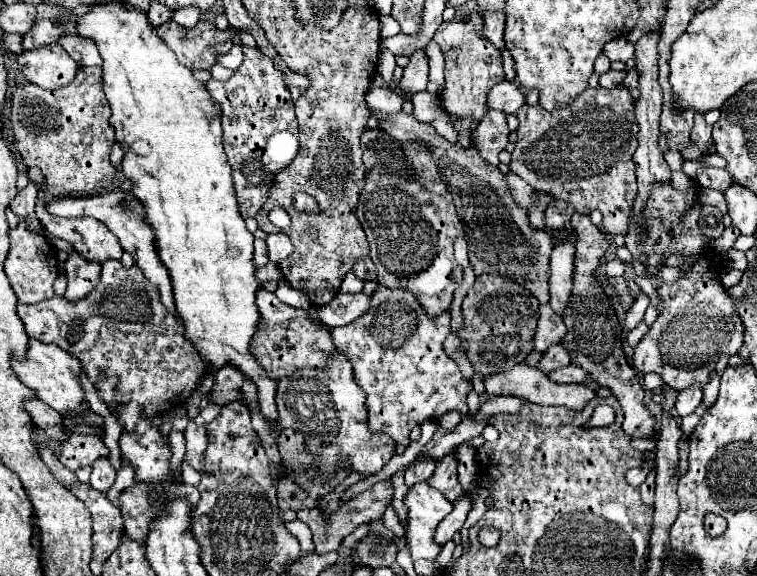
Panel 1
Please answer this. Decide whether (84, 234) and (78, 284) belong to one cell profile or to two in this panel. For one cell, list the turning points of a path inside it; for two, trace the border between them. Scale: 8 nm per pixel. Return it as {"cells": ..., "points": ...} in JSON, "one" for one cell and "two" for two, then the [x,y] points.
{"cells":"two","points":[[70,247],[73,247],[73,250],[76,250],[76,253],[80,254],[85,260],[102,265]]}

